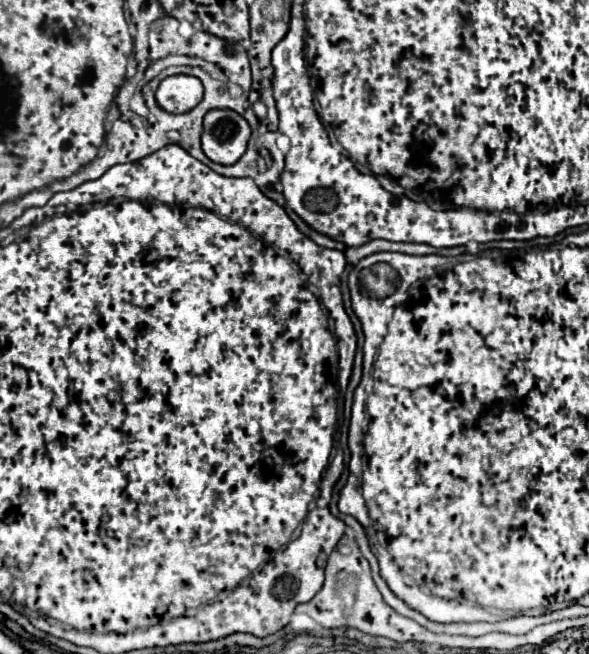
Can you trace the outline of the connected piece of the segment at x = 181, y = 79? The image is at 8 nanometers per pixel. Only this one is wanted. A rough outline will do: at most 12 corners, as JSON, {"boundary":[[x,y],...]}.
{"boundary":[[192,75],[166,77],[156,91],[170,113],[190,111],[204,97]]}

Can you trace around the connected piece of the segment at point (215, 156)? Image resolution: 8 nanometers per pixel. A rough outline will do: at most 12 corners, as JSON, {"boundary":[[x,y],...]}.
{"boundary":[[232,109],[204,117],[202,149],[222,165],[236,163],[250,125]]}

